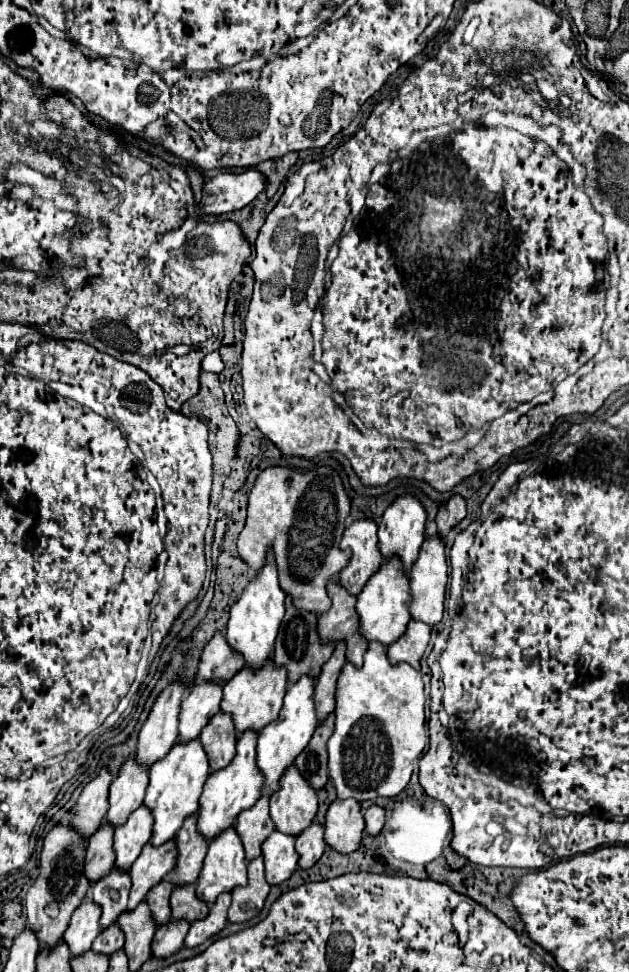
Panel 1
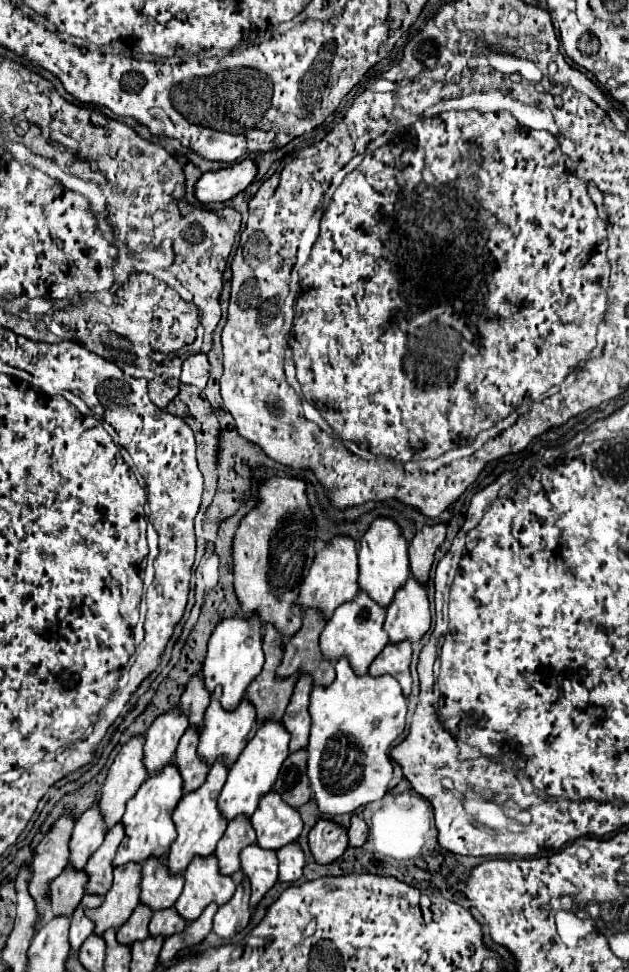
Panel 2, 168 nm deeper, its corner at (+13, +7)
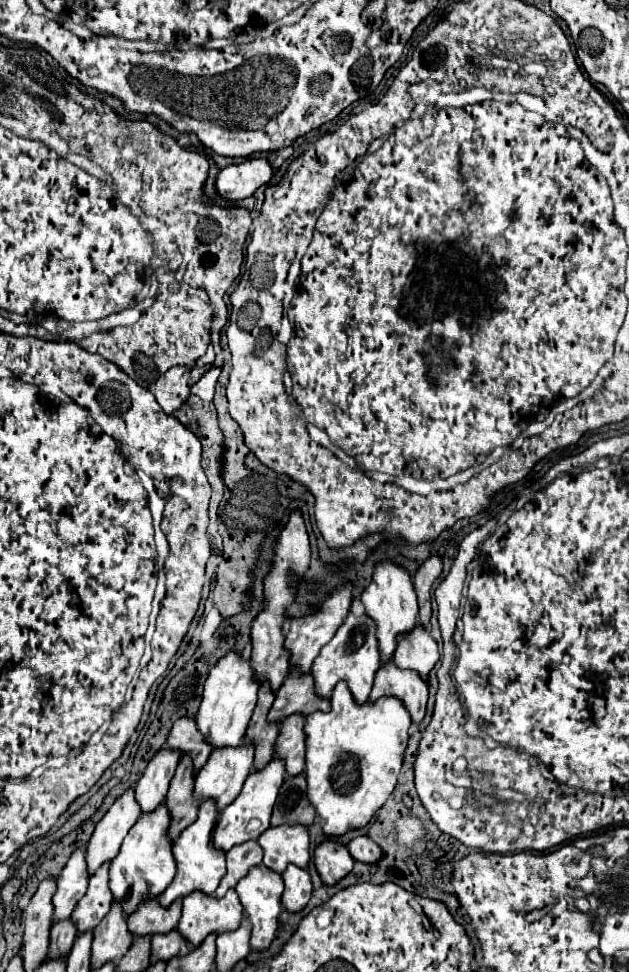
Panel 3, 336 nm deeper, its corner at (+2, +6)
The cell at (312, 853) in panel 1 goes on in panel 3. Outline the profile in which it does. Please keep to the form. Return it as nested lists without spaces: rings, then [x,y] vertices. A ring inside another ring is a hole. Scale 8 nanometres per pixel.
[[[288,867],[282,873],[284,879],[284,893],[282,893],[282,907],[288,913],[298,913],[306,907],[312,893],[312,883],[308,871],[300,867]]]

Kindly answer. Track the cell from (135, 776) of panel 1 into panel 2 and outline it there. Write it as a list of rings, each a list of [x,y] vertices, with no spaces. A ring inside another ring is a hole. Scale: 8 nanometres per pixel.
[[[95,802],[75,822],[71,844],[69,844],[71,846],[69,864],[85,868],[87,858],[99,848],[103,838],[105,838],[105,818],[99,808],[99,802]]]

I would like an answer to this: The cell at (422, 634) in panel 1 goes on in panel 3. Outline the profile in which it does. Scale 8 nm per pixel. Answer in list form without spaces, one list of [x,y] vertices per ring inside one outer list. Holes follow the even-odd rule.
[[[386,663],[378,669],[374,687],[368,701],[376,701],[380,697],[396,697],[404,703],[410,713],[412,723],[420,723],[426,715],[426,701],[428,701],[428,687],[414,675],[414,671],[398,671],[394,663]]]

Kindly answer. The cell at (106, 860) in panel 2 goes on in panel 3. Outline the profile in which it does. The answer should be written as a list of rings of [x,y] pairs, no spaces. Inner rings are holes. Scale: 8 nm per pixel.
[[[106,863],[106,867],[100,867],[94,873],[94,877],[90,877],[88,891],[78,901],[78,905],[74,909],[74,915],[70,917],[70,921],[76,925],[78,935],[82,935],[86,931],[92,931],[104,919],[104,915],[110,911],[112,899],[110,899],[110,889],[108,889],[108,883],[106,883],[108,865],[110,863]]]

